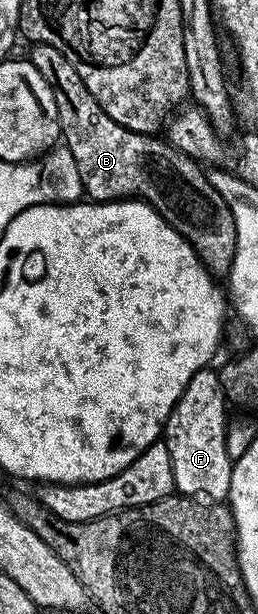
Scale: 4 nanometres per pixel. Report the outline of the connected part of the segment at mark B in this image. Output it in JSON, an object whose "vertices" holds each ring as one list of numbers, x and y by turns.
{"vertices":[[33,43,30,50,30,62,34,69,38,69,38,73,42,73,42,77,46,77,46,85,50,85,54,93,54,105,58,105,60,134,78,165,84,195,98,203,115,203,121,199,141,199,143,203,149,203,171,227,178,229,178,233,186,237,186,241,190,241,190,245,213,276,227,276,232,269,232,258,236,252,236,226,232,210,226,205,222,193,218,193,218,189,214,189,209,181,208,171,197,160,191,159,163,138,131,131,118,125,118,121,106,117,102,105,94,101,88,86,82,81,82,77,78,77,76,66,66,61,66,57,62,57,62,53,54,49,54,45]]}

